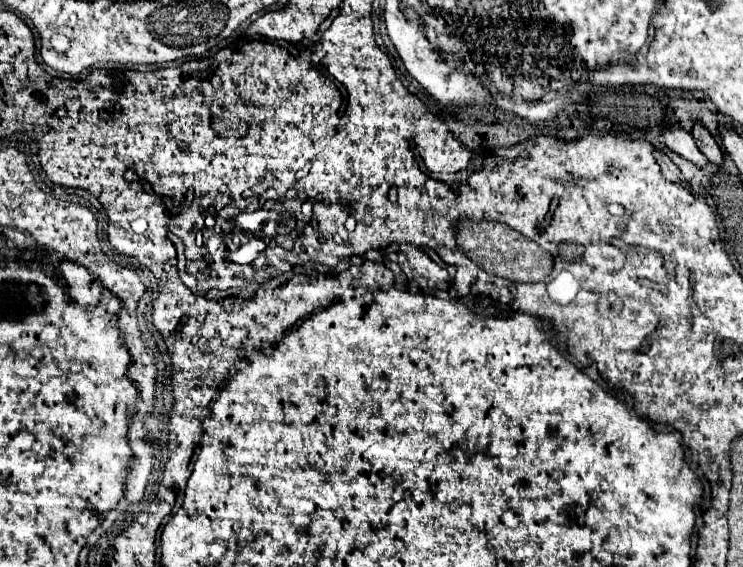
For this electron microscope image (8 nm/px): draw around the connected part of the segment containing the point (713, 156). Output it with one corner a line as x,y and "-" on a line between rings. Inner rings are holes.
695,120
695,126
693,126
693,130
691,130
691,136
695,138
697,146
701,148
701,152
703,152
711,162
715,162
715,164
721,164
721,162
723,162
723,152
721,152
721,148
719,148
719,144
715,142
715,138
709,134
709,130
707,130
701,122

